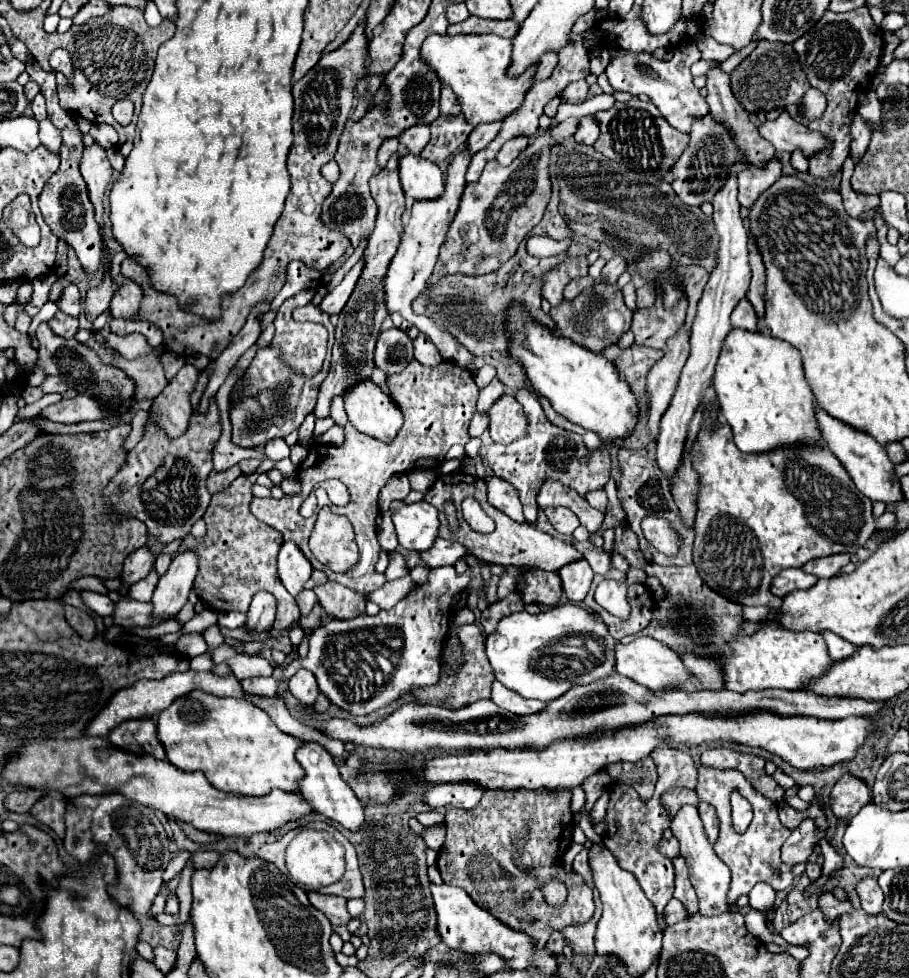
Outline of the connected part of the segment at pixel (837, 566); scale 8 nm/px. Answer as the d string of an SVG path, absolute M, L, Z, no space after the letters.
M842 553L842 555L830 555L830 557L820 557L820 559L812 559L810 563L806 563L802 569L810 575L816 575L818 579L828 579L832 575L838 575L842 571L842 567L850 563L850 555Z

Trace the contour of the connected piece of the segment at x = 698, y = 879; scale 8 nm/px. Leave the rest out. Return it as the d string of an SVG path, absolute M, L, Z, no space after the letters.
M682 805L678 815L672 819L670 829L674 837L680 841L680 855L686 859L688 865L688 877L692 887L696 889L696 895L700 899L700 915L720 915L728 911L726 893L730 889L730 869L728 865L714 853L710 841L704 835L704 827L698 817L698 809L693 805Z

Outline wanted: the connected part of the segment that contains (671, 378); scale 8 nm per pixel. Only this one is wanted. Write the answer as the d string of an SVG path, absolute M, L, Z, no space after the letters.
M682 325L680 331L672 335L672 339L668 339L664 357L648 373L648 427L652 433L658 433L660 419L668 409L668 403L672 401L680 371L688 359L688 335L690 331Z

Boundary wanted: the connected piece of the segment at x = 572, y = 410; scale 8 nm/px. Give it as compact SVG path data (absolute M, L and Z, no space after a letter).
M524 307L508 309L508 325L512 329L512 359L520 361L534 389L544 395L556 413L568 421L598 433L604 445L614 445L634 433L638 421L638 401L630 385L620 379L612 361L602 353L592 353L570 339L562 339L548 327L540 327Z

